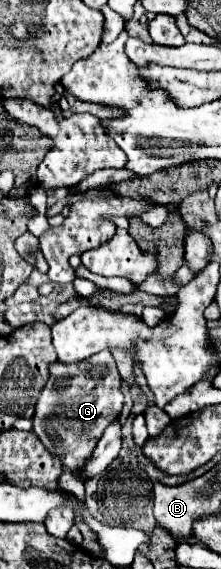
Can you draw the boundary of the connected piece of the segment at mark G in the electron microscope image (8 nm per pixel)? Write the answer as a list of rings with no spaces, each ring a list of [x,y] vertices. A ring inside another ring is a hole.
[[[109,351],[95,353],[77,363],[53,361],[49,365],[49,381],[41,389],[35,405],[33,431],[43,445],[63,461],[63,467],[79,473],[81,465],[91,457],[103,429],[119,417],[121,407],[121,377]]]

